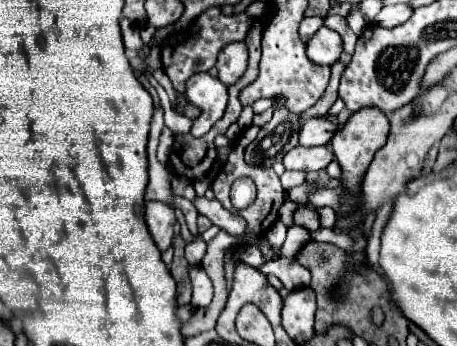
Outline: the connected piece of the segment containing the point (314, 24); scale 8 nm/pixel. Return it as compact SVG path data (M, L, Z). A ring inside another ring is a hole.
M304 18L302 24L300 24L300 38L302 38L304 42L308 42L322 24L324 24L322 18Z

